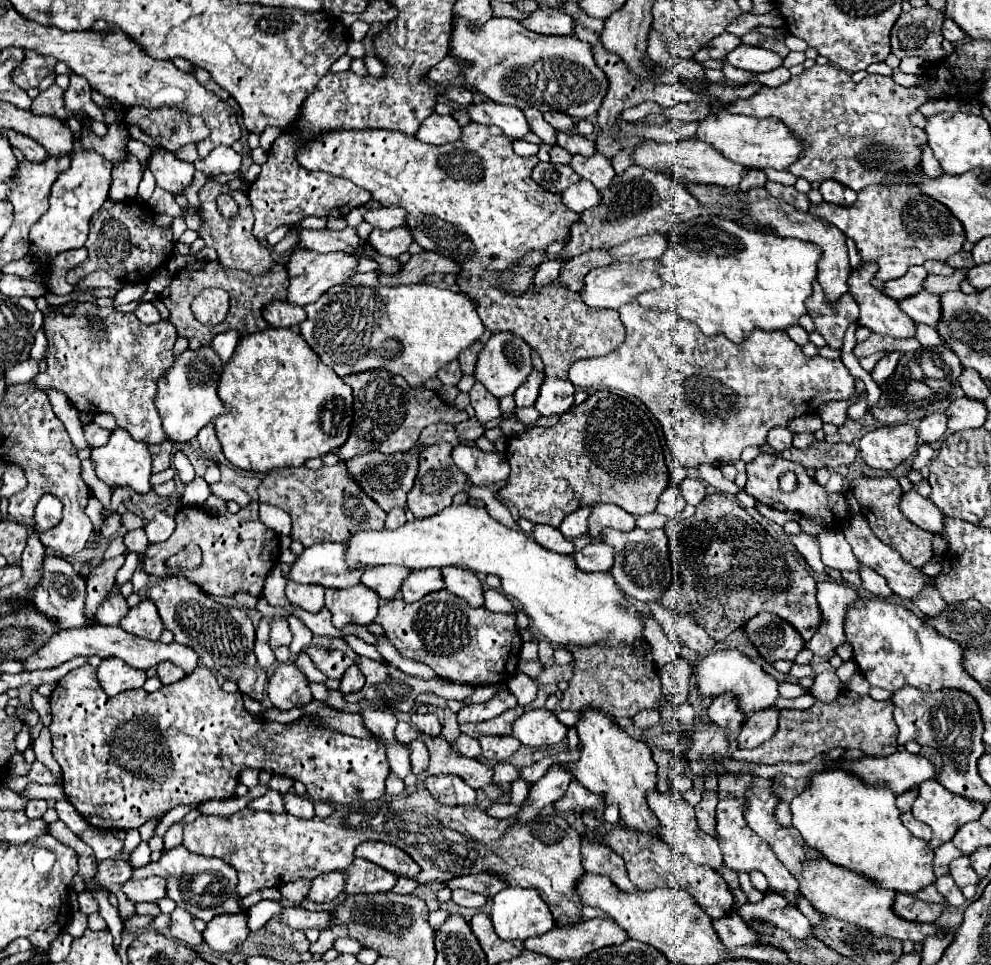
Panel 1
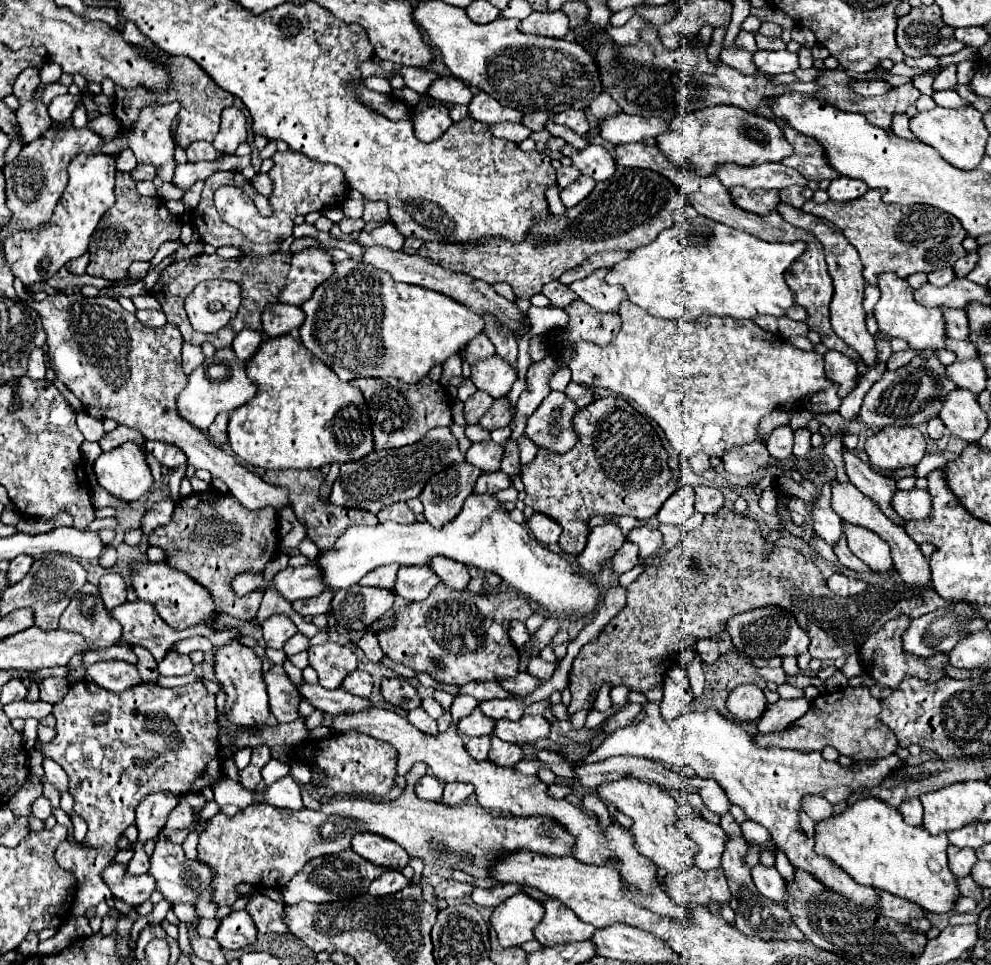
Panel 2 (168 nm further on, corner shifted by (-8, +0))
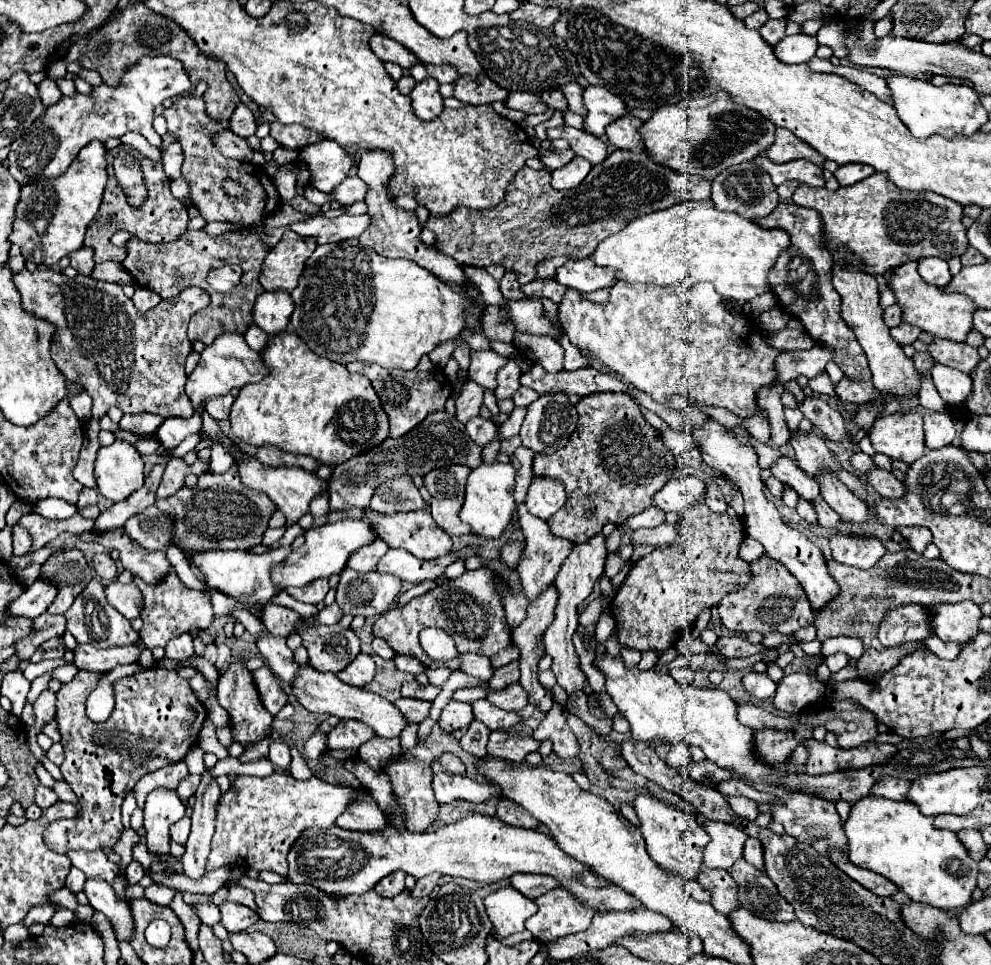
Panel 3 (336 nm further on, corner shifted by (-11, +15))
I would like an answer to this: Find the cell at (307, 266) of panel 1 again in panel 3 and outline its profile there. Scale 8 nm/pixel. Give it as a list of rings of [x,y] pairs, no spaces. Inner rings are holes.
[[[288,229],[276,247],[266,255],[260,283],[266,291],[284,289],[292,291],[298,285],[298,279],[306,267],[306,261],[318,247],[316,239],[300,237]]]

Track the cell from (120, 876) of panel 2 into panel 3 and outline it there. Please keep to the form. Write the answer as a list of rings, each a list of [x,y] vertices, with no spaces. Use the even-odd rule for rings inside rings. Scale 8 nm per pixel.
[[[100,849],[94,853],[74,851],[74,853],[68,853],[68,857],[74,867],[78,867],[80,871],[86,873],[86,877],[100,877],[106,883],[112,883],[116,877],[122,875],[126,881],[126,873],[120,871],[120,863],[108,861],[108,857]]]

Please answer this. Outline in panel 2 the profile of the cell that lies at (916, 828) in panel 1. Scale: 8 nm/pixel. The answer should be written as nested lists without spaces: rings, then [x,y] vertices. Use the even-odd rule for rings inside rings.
[[[915,798],[915,800],[905,800],[903,804],[897,806],[897,810],[901,812],[903,820],[905,820],[909,826],[921,826],[921,824],[923,824],[923,806],[921,806],[919,798]]]

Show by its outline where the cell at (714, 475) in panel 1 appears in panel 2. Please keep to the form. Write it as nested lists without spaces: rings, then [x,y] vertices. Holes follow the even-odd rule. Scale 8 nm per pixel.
[[[695,454],[689,458],[689,468],[695,472],[695,474],[701,474],[705,470],[709,470],[709,458],[705,454]]]

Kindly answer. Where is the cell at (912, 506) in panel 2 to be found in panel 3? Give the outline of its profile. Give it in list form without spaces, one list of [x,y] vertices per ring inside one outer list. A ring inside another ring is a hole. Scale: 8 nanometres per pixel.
[[[872,469],[868,473],[868,481],[870,485],[886,499],[902,499],[904,493],[906,493],[906,485],[902,481],[898,481],[892,471],[886,471],[886,469]]]

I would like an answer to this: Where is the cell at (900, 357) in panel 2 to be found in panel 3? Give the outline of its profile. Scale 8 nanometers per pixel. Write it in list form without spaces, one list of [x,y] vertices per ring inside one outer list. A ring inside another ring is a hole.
[[[900,323],[898,327],[890,329],[890,335],[892,335],[892,339],[894,339],[900,347],[906,347],[906,345],[910,345],[910,343],[914,343],[914,341],[918,339],[920,329],[918,329],[918,327],[914,327],[914,325]]]

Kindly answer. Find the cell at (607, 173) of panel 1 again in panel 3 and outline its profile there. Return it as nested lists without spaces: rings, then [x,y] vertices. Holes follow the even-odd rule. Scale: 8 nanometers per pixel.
[[[554,127],[554,129],[548,129],[548,139],[566,139],[572,147],[572,151],[584,159],[588,159],[592,165],[596,163],[602,163],[606,157],[608,157],[608,149],[606,149],[606,143],[596,137],[596,135],[590,135],[586,131],[580,131],[580,129],[574,129],[574,127]]]

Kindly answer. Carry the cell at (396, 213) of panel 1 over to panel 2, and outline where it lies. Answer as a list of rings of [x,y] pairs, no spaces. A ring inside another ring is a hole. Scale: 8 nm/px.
[[[365,202],[363,208],[363,220],[365,222],[379,222],[379,220],[389,220],[389,212],[387,212],[387,204],[385,202]]]

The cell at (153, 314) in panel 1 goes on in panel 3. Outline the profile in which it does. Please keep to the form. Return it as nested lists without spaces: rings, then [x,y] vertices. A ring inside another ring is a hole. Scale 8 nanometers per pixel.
[[[142,287],[142,289],[136,289],[136,293],[134,293],[132,301],[134,301],[134,305],[136,305],[136,309],[138,309],[138,311],[146,313],[146,311],[154,309],[154,307],[162,301],[162,297],[158,297],[158,293],[154,293],[154,291],[150,291],[150,289],[144,289],[144,287]]]

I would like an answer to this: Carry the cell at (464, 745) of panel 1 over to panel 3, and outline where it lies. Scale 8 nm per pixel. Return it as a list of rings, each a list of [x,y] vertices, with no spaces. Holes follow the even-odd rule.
[[[472,721],[470,727],[466,729],[466,733],[462,735],[460,745],[466,753],[470,753],[474,757],[484,757],[488,735],[490,735],[490,729],[486,729],[486,725],[482,725],[480,721]]]

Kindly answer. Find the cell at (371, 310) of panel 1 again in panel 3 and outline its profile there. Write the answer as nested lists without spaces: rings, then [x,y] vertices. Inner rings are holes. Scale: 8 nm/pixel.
[[[358,239],[318,245],[292,291],[296,301],[294,331],[314,353],[336,363],[368,361],[386,369],[410,371],[422,355],[454,339],[468,317],[478,315],[488,305],[506,305],[498,283],[485,268],[466,266],[463,271],[479,288],[479,299],[462,299],[418,263],[382,257]]]

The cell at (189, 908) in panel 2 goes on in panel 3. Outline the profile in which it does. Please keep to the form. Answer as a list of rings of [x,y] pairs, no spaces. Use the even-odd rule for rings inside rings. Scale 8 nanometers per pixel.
[[[202,775],[202,783],[196,791],[196,803],[192,813],[192,833],[186,843],[186,853],[182,857],[184,873],[190,879],[202,879],[204,867],[210,855],[210,843],[214,837],[214,823],[216,823],[216,805],[220,801],[220,787],[214,777]]]

